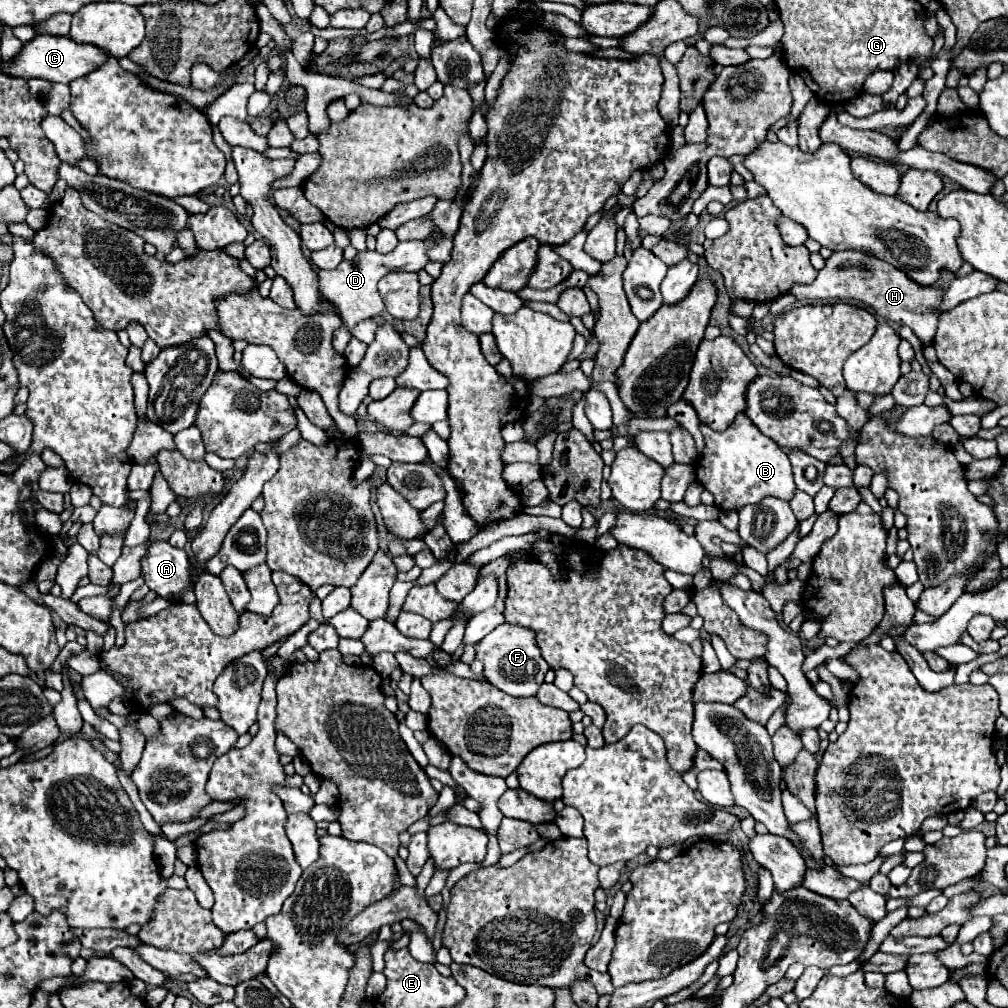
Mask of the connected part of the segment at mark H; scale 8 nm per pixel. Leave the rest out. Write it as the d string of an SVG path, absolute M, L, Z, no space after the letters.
M833 252L827 258L827 264L823 266L823 270L819 270L817 280L809 286L793 286L791 292L797 300L841 300L841 302L861 302L869 308L873 308L879 316L893 320L897 324L907 324L921 342L931 344L933 336L935 336L935 328L937 328L937 320L939 316L931 310L933 306L937 306L941 302L941 294L943 290L937 288L923 288L917 286L913 280L909 280L907 276L903 276L901 270L893 268L891 264L873 258L869 254L863 252Z

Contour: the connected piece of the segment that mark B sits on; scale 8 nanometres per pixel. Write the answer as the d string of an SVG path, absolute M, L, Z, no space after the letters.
M739 414L725 432L713 432L701 424L705 436L705 454L695 464L697 482L715 496L719 510L739 512L747 504L759 504L767 496L791 500L795 496L795 482L789 456L767 436L763 436L745 414Z

